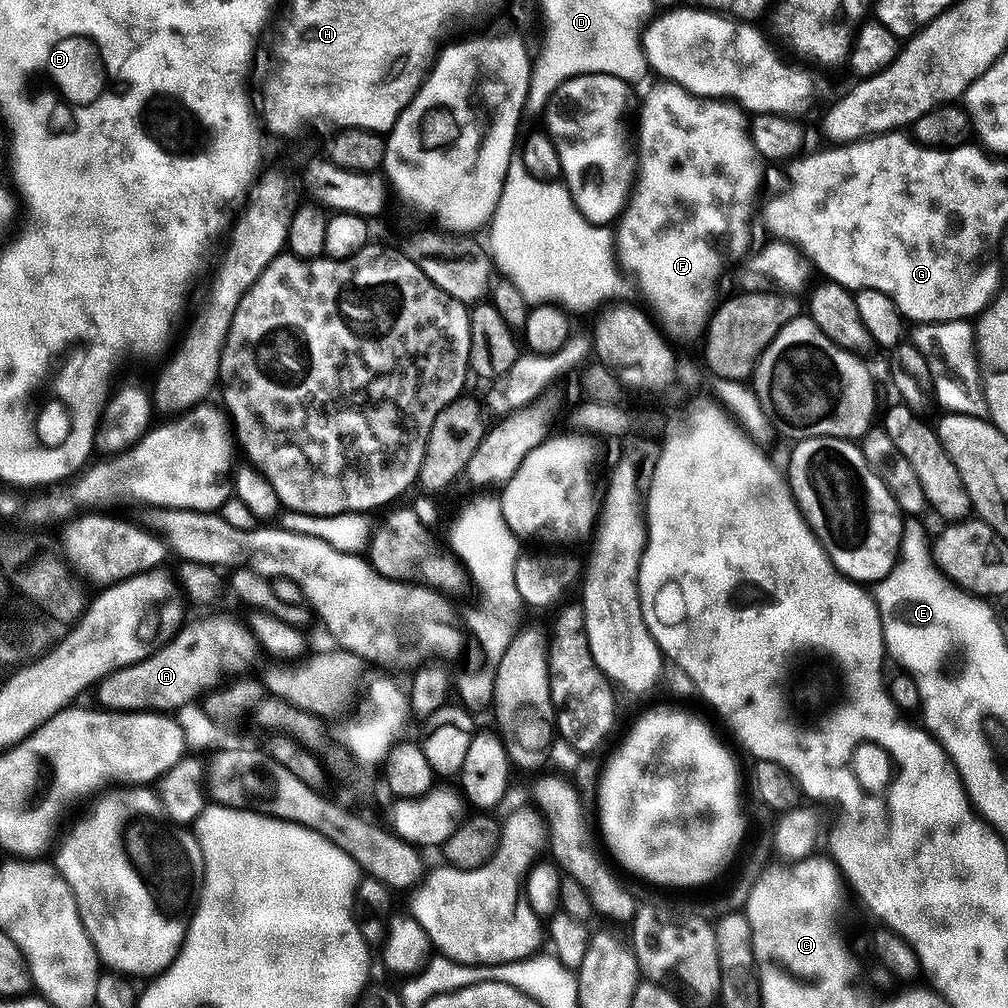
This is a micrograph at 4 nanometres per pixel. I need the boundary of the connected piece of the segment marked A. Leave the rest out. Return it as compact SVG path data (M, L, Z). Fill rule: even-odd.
M204 616L201 620L185 623L180 631L166 644L160 645L155 652L148 655L145 660L139 660L137 664L131 664L125 668L114 670L108 676L103 676L100 683L95 685L95 703L101 709L109 712L163 712L175 713L175 708L184 708L192 699L203 697L210 689L213 689L224 677L228 670L232 674L240 674L256 660L258 644L253 635L243 623L235 624L224 616Z

